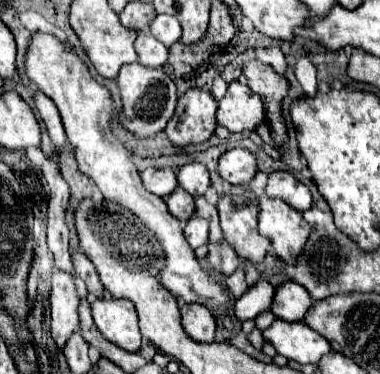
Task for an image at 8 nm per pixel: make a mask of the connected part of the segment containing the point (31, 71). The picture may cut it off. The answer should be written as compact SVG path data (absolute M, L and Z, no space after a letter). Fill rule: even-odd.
M35 34L31 38L27 58L27 76L29 80L41 90L45 96L49 96L65 126L65 134L69 138L69 144L75 150L75 158L79 164L79 170L89 176L105 200L117 202L125 210L133 212L159 240L163 252L165 252L165 268L159 274L159 282L177 298L181 298L187 304L203 304L209 310L219 310L219 320L223 322L225 330L233 332L235 330L235 316L229 310L229 294L223 284L217 280L211 280L211 276L199 266L199 260L189 248L181 222L173 218L167 210L167 204L163 198L147 192L141 184L139 172L135 164L131 162L131 150L123 146L123 142L113 134L111 130L111 120L115 114L115 104L109 94L109 90L101 84L95 82L95 78L89 74L85 62L77 58L73 52L67 52L65 44L57 40L53 34Z

